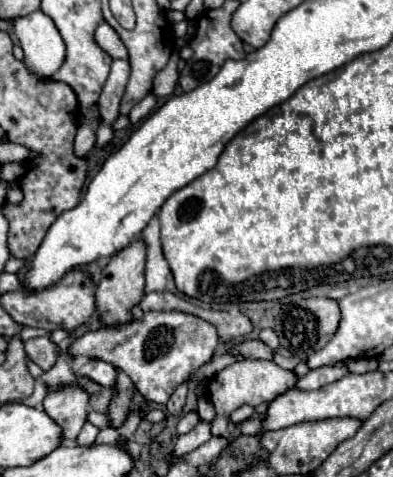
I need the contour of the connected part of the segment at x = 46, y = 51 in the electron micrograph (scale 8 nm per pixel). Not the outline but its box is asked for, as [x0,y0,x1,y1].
[13,10,65,76]

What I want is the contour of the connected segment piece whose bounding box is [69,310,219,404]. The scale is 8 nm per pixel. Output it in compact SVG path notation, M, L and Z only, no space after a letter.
M159 310L145 312L141 320L131 320L119 326L101 326L95 332L87 332L69 346L69 352L73 356L85 354L111 362L115 368L131 376L135 388L145 400L165 404L189 374L211 360L217 344L219 334L211 322L203 322L203 318L195 318L193 314L183 314L177 310Z

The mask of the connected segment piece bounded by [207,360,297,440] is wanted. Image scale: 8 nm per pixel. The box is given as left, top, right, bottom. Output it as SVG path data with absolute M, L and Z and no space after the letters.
M243 360L243 362L235 362L235 364L223 368L209 380L209 386L207 386L207 398L215 406L215 420L211 422L211 432L233 440L235 424L229 420L233 410L237 410L243 404L257 406L261 402L269 402L269 400L277 398L279 394L287 392L289 388L293 388L295 382L297 382L297 376L293 372L283 370L275 362L267 362L267 360Z

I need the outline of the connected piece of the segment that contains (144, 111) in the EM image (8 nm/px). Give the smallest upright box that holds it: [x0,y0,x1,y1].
[129,94,157,124]

